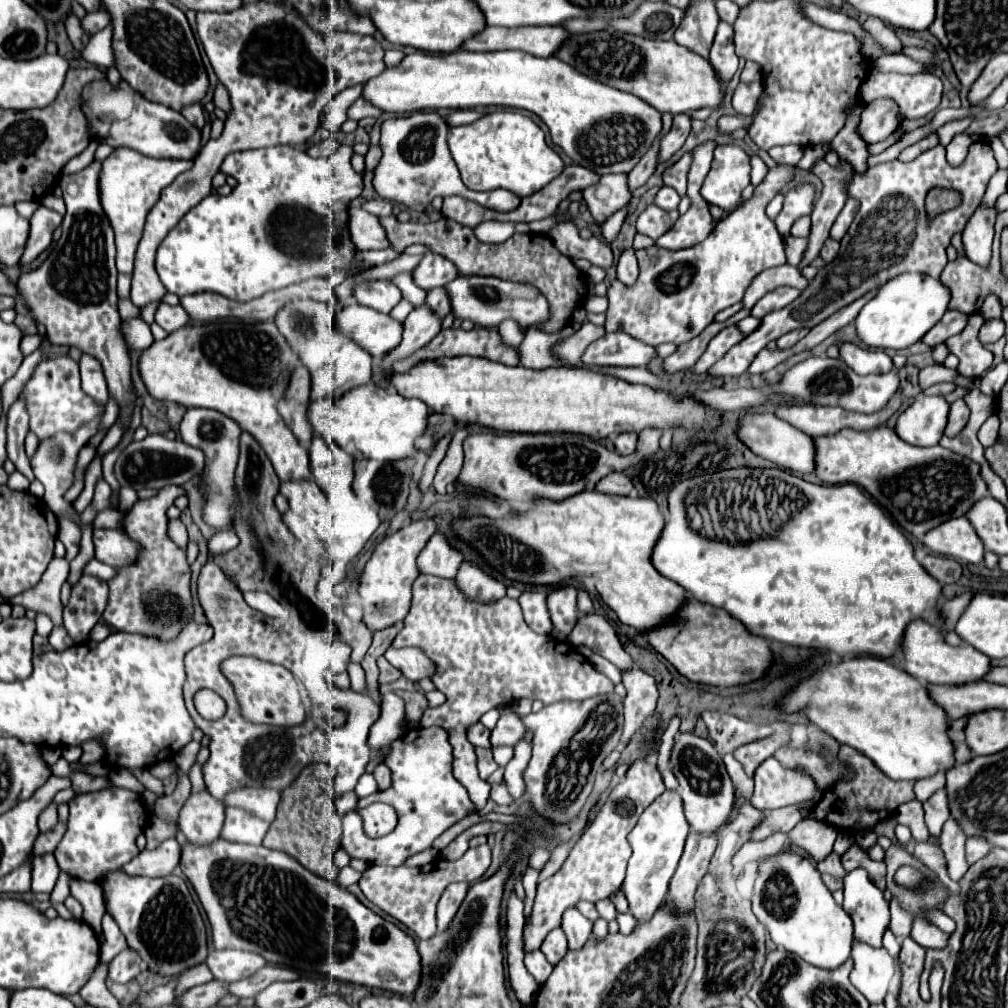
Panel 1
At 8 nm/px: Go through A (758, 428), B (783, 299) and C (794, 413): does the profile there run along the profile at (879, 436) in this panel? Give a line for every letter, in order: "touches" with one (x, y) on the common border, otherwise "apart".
A: touches (815, 455)
B: apart
C: touches (849, 428)

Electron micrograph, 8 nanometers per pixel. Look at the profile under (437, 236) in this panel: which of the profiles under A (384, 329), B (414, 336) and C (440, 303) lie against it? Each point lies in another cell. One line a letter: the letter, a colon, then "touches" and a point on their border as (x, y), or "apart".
A: apart
B: apart
C: apart

